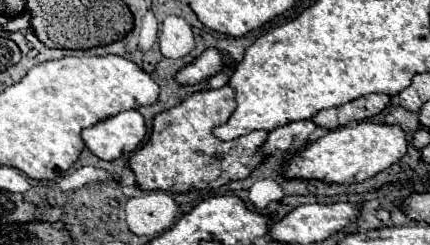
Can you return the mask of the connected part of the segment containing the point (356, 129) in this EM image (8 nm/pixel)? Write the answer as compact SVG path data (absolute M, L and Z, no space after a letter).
M355 122L345 128L337 128L327 132L325 136L317 138L295 156L289 164L285 164L283 172L289 178L317 178L323 182L337 182L337 184L355 184L367 180L381 170L389 168L391 164L399 162L407 154L407 134L401 126L391 124L377 124L377 122Z

